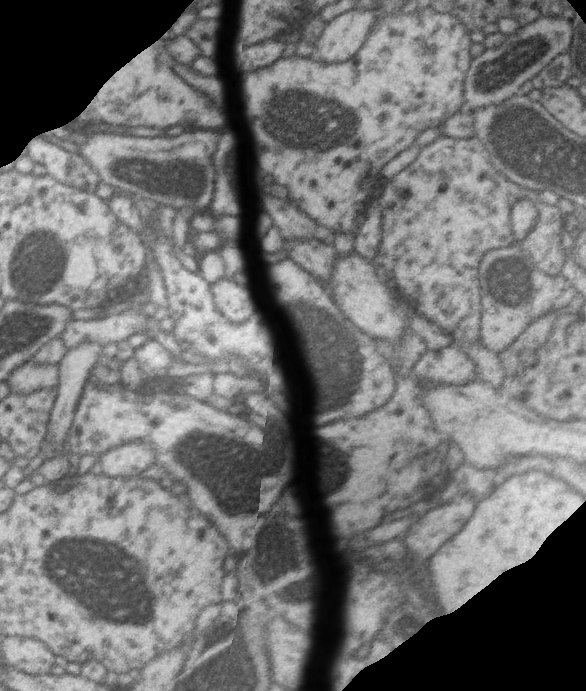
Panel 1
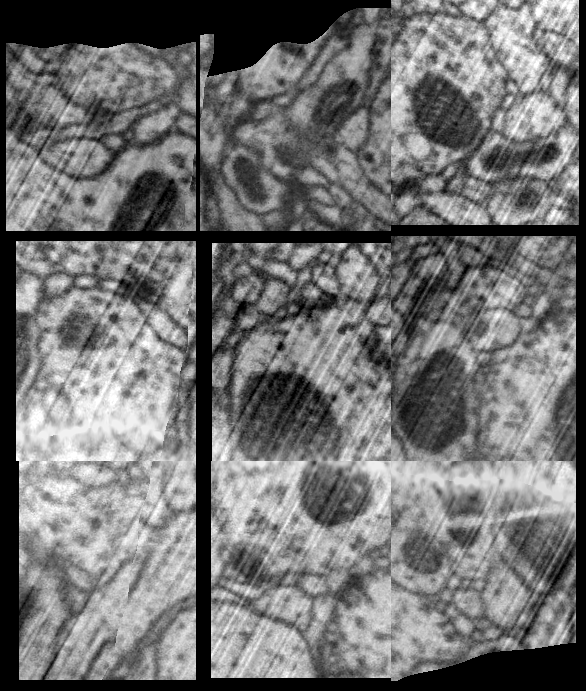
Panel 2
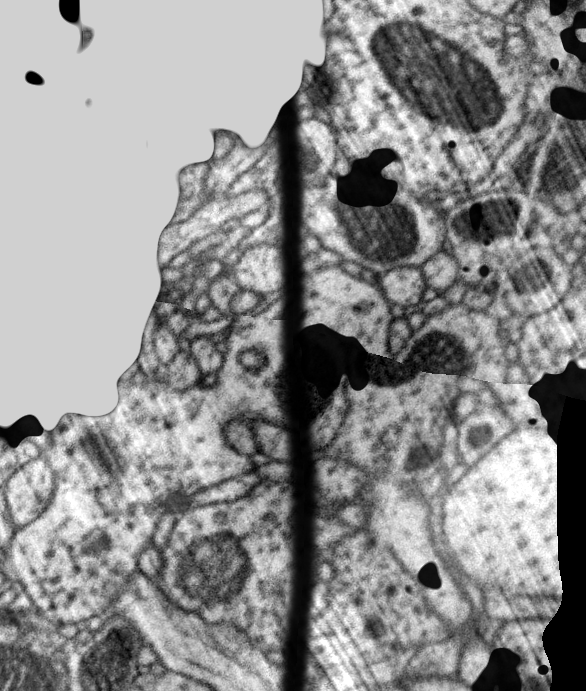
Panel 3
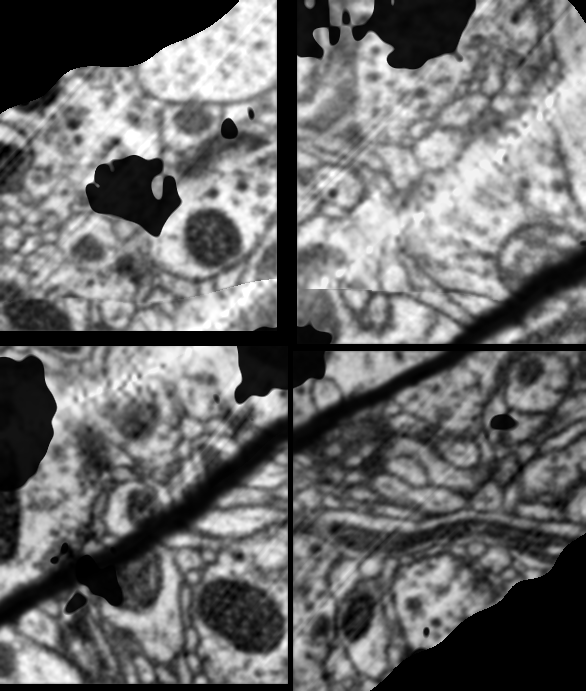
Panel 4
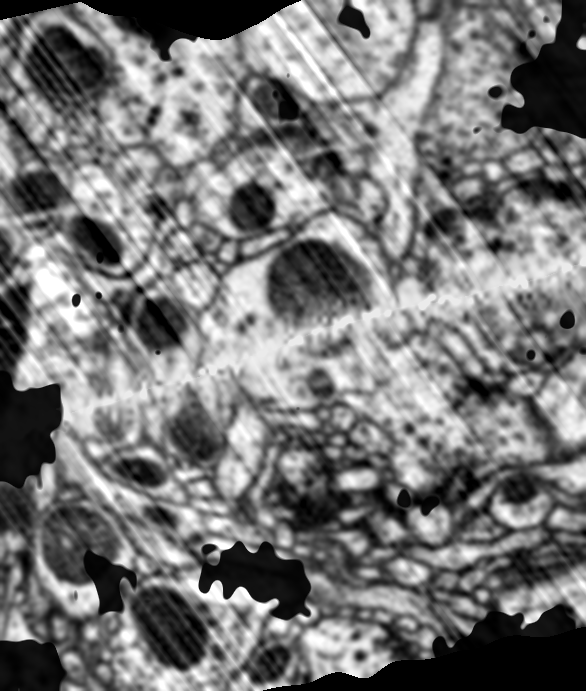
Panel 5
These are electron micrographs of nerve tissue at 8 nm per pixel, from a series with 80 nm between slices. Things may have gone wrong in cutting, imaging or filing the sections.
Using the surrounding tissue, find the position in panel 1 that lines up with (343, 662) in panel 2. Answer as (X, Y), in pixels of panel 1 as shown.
(404, 608)

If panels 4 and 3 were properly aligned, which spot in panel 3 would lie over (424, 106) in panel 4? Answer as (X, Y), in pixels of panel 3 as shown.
(334, 593)

